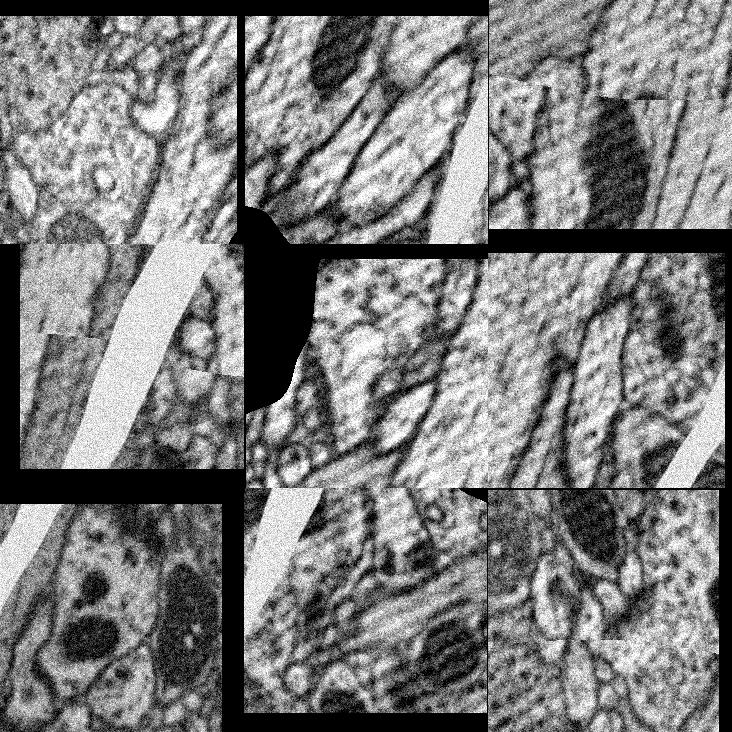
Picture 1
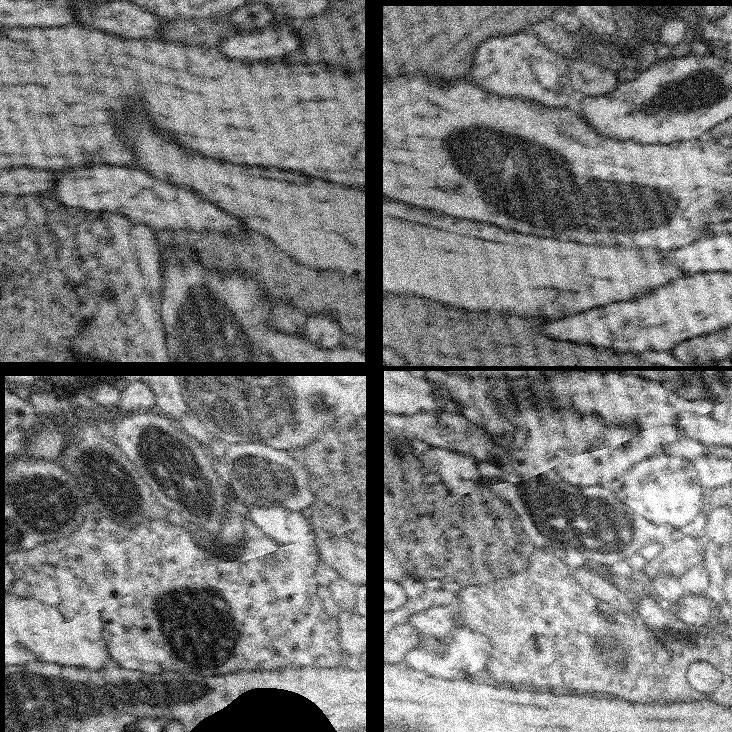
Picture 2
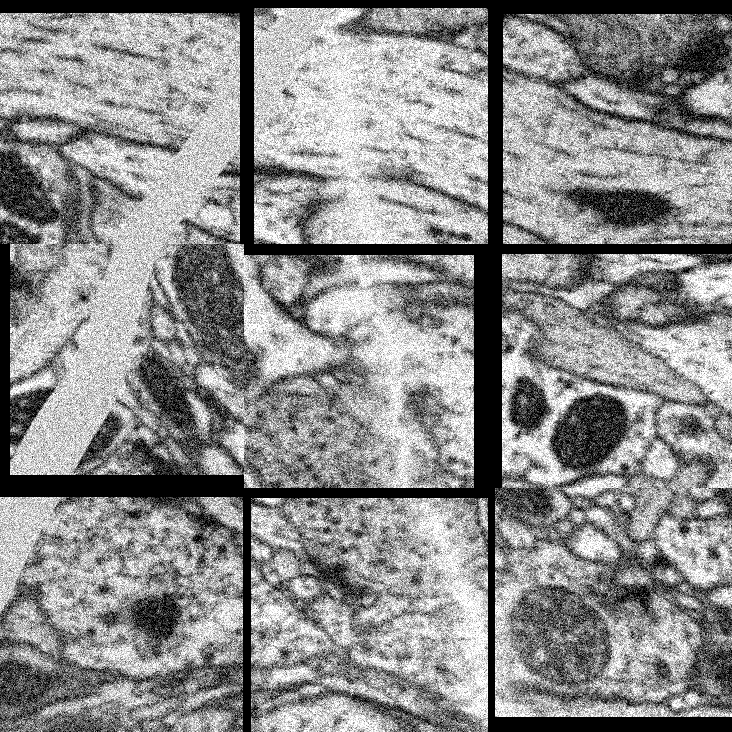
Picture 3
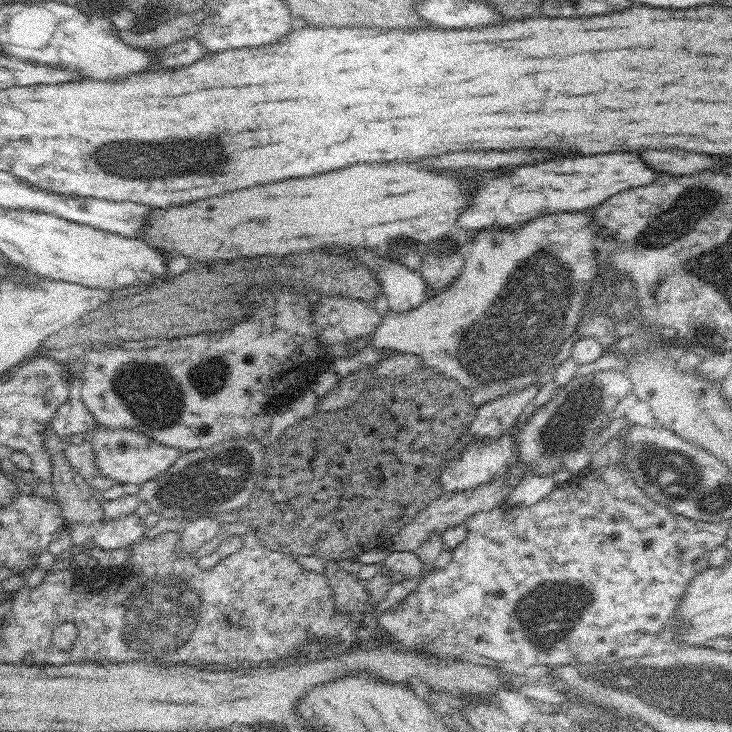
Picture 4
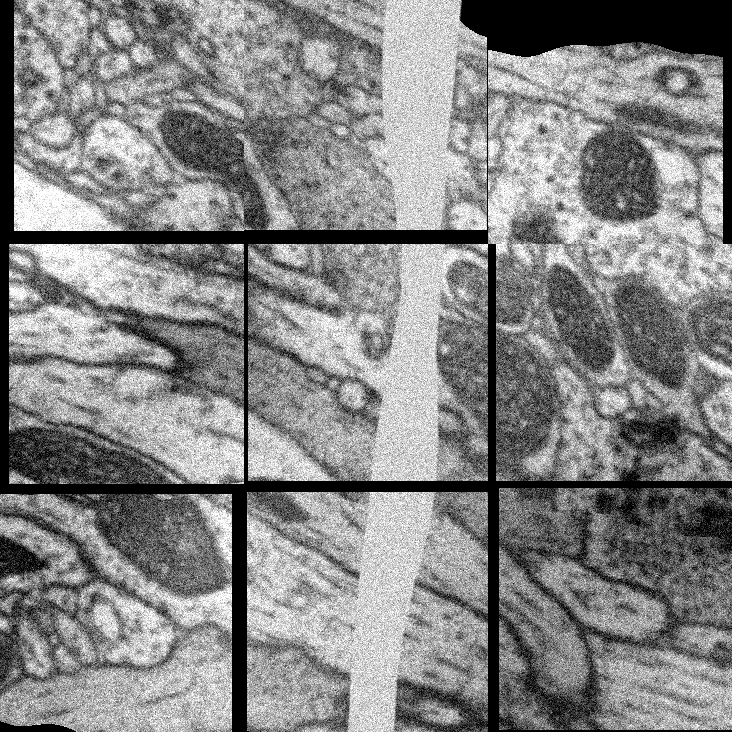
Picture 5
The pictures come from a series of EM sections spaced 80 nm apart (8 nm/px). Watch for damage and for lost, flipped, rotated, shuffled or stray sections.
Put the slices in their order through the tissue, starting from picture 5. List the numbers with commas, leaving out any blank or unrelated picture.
5, 2, 1, 4, 3

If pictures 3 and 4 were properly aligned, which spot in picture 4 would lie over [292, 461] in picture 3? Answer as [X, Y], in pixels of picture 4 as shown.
[425, 434]

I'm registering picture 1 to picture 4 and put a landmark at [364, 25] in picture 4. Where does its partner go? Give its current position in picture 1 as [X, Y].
[607, 2]

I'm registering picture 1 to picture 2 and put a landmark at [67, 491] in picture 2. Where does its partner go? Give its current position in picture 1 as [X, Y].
[430, 658]

